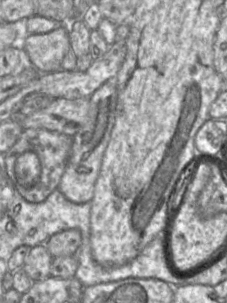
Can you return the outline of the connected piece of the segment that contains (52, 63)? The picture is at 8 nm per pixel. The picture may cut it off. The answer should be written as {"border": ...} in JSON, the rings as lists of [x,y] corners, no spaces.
{"border":[[[68,25],[59,26],[48,33],[28,34],[22,49],[39,73],[62,70],[62,60],[71,50]]]}

